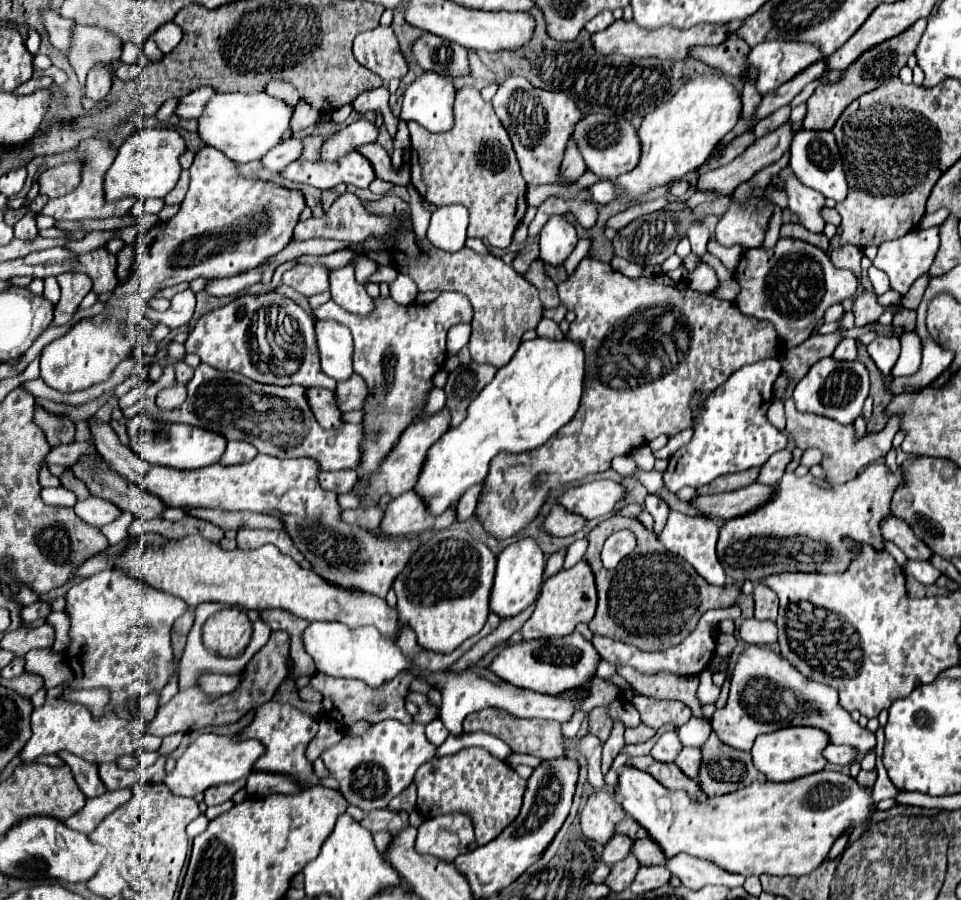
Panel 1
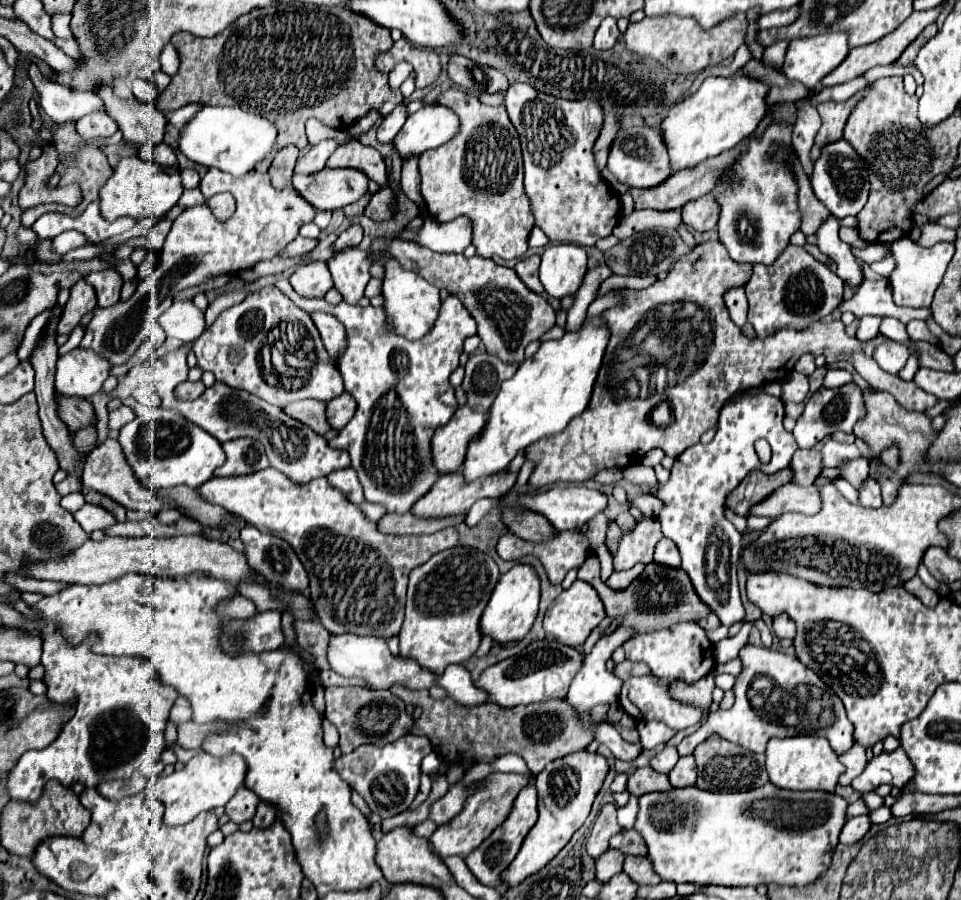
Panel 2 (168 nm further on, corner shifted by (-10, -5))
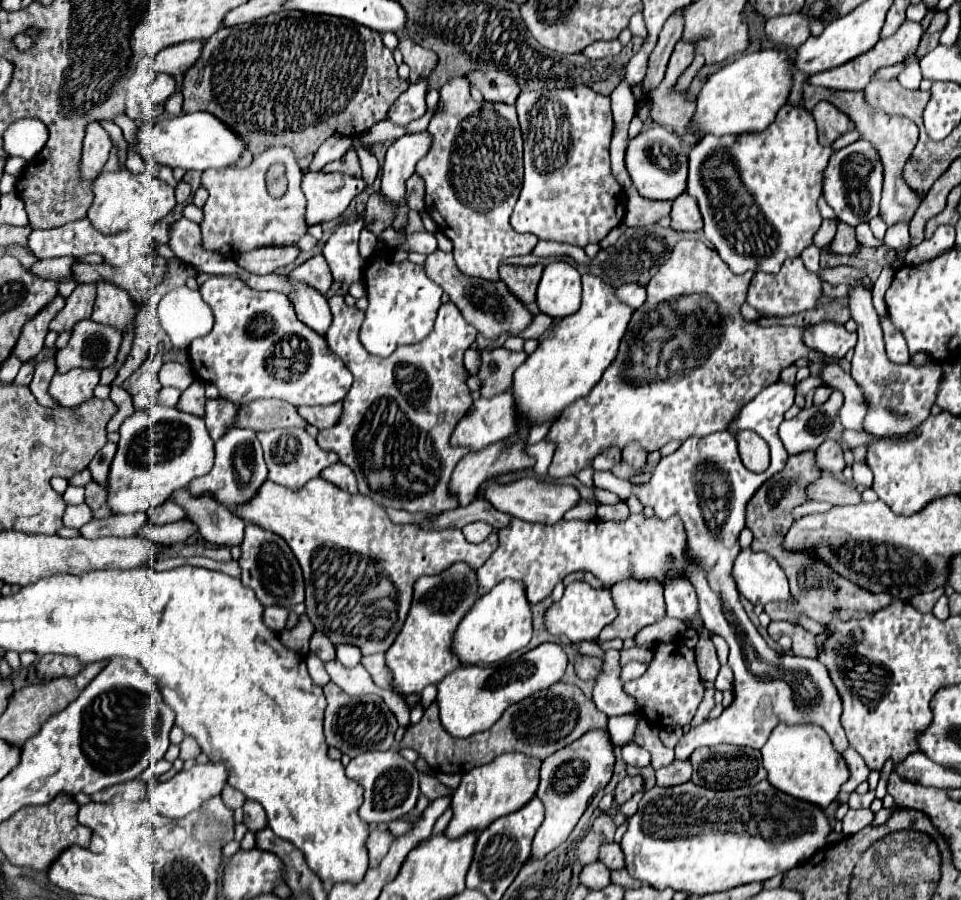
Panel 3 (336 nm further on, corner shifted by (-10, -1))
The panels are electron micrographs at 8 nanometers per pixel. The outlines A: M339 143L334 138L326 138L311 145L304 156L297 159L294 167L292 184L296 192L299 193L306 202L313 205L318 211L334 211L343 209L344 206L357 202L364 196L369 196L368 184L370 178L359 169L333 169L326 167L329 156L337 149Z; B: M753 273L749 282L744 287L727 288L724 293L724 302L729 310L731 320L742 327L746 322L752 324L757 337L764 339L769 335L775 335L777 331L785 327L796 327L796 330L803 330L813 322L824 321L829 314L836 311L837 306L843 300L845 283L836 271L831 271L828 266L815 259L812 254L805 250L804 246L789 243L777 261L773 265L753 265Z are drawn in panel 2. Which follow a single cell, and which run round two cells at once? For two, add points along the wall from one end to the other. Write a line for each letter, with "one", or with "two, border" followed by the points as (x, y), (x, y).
A: two, border (325, 167), (309, 174), (294, 174)
B: two, border (744, 287), (744, 294), (747, 298), (748, 321)

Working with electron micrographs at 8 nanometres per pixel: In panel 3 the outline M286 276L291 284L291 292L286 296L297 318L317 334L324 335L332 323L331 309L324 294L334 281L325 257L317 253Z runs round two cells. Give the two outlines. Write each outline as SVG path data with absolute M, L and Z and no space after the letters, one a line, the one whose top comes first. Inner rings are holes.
M322 253L315 254L312 258L306 260L304 264L302 263L301 266L297 266L288 274L294 281L304 282L323 295L331 289L331 283L334 281Z
M288 273L286 276L291 284L291 292L286 296L292 303L297 318L317 334L324 335L332 323L327 297L304 282L294 281Z

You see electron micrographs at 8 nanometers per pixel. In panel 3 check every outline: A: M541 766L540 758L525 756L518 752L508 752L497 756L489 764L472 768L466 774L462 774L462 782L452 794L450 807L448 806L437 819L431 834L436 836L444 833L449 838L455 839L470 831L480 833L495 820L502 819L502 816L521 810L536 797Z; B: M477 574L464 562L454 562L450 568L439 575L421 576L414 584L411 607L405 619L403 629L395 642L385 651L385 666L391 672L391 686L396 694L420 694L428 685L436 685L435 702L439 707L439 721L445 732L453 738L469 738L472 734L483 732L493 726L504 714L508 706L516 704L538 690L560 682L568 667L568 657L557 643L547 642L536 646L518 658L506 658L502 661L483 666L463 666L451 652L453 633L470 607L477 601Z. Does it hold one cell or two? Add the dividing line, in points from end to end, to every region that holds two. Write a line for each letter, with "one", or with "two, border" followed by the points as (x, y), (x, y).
A: two, border (450, 806), (452, 814), (445, 826), (444, 832)
B: two, border (459, 664), (447, 674), (436, 685)

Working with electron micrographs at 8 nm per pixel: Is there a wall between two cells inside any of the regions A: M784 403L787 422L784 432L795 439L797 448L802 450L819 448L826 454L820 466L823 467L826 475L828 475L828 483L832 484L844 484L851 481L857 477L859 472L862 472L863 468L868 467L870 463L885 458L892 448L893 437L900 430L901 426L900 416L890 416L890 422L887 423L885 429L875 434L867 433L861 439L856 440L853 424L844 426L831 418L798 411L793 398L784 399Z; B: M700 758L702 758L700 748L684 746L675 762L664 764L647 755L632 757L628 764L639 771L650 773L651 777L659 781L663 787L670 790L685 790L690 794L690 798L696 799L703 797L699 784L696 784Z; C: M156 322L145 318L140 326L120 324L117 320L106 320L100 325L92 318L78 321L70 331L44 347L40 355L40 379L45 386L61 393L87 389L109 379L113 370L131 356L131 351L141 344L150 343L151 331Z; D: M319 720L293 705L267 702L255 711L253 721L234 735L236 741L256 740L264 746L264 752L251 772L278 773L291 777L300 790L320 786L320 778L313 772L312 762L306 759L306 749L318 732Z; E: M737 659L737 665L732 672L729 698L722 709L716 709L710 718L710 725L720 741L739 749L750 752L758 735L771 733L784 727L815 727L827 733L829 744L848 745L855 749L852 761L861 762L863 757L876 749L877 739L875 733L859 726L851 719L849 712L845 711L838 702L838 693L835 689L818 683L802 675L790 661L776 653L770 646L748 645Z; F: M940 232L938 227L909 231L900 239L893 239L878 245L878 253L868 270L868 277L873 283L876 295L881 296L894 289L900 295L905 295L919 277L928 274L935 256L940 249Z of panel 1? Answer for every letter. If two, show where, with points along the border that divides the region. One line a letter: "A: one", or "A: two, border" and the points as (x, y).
A: one
B: two, border (675, 762), (674, 764), (686, 776), (695, 779)
C: one
D: one
E: one
F: two, border (872, 266), (876, 266), (886, 274), (892, 287)

